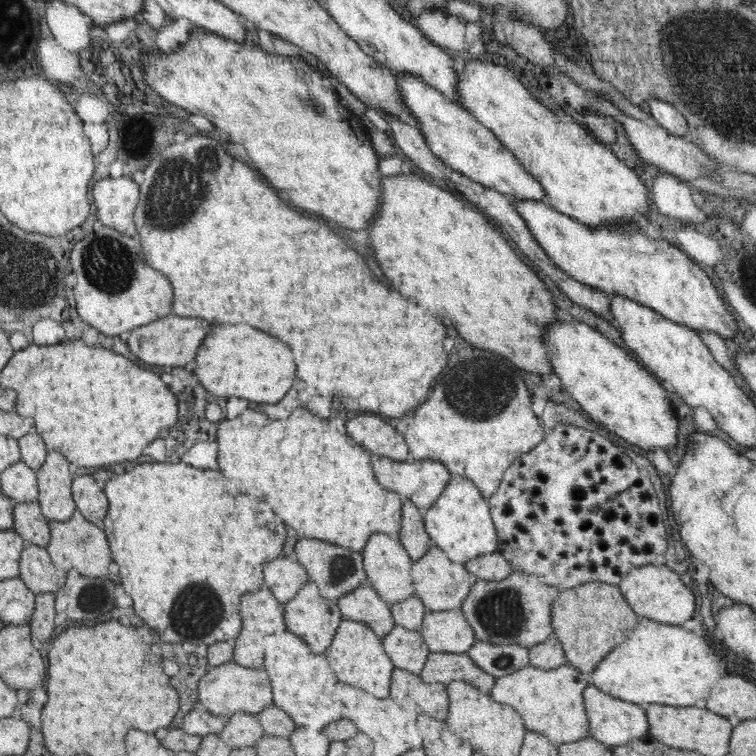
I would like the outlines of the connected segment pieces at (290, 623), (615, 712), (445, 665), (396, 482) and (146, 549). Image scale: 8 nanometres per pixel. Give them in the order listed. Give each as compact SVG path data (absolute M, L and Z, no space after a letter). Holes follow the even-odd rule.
M310 580L298 590L298 594L292 600L284 603L286 629L298 635L318 656L328 650L328 646L332 644L332 638L336 634L336 628L340 626L343 619L338 603L324 598L318 590L318 585Z
M588 685L582 692L588 717L590 736L609 747L628 744L648 735L648 717L643 706L617 699L602 692L596 685Z
M430 652L419 676L425 683L439 682L447 685L456 680L466 681L486 694L490 693L497 679L478 667L468 653L446 652Z
M377 456L372 461L372 469L374 469L374 476L380 485L389 491L397 492L403 499L410 499L410 501L423 511L428 510L438 500L438 496L446 488L448 480L452 476L444 463L429 459L422 461L409 459L400 462L388 459L387 457Z
M174 458L164 463L129 467L124 474L106 477L101 486L109 500L102 529L110 542L112 558L120 566L122 586L134 600L136 614L164 642L210 646L216 642L234 641L242 630L242 615L238 609L240 598L258 592L265 585L264 564L270 554L278 554L286 542L286 526L276 512L260 512L258 500L254 500L252 512L238 512L238 506L242 500L246 502L246 498L242 496L238 500L226 490L222 472L200 470ZM208 586L214 588L214 612L208 610L208 598L204 596ZM198 606L202 608L200 612L196 612Z

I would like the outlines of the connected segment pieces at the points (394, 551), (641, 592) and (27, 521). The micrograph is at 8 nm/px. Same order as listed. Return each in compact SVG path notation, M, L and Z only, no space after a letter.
M374 533L362 552L362 560L364 569L366 569L366 578L368 584L371 584L378 595L389 605L402 602L408 596L415 594L414 585L412 585L411 568L413 564L412 557L408 555L408 551L404 549L404 545L400 542L398 535L387 535L384 533Z
M648 564L628 571L620 580L618 588L638 617L657 620L662 624L682 625L696 612L696 597L688 585L680 579L677 571L666 564Z
M16 503L14 506L14 532L26 544L46 547L50 540L49 522L41 514L40 503Z

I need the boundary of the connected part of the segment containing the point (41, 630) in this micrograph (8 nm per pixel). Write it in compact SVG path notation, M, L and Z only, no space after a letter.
M53 592L35 594L34 614L30 618L30 639L34 648L43 651L43 647L54 634L54 616L56 616L56 595Z

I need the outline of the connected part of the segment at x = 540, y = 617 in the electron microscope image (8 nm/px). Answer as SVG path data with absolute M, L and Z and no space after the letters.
M512 571L500 581L478 578L460 609L474 629L476 640L532 647L546 642L553 634L550 610L558 593L557 587L541 583L535 575Z

